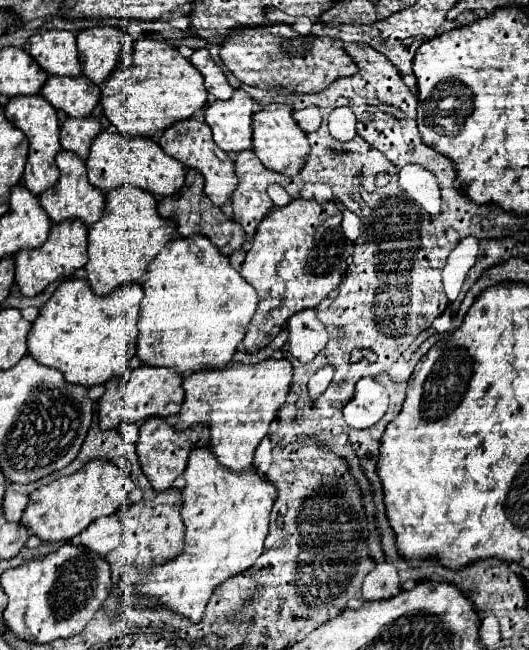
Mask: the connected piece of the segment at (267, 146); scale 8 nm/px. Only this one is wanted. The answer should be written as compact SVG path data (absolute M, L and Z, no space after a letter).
M265 104L263 110L253 114L253 152L265 164L265 168L293 176L301 170L305 156L309 152L309 142L305 132L293 120L291 104Z

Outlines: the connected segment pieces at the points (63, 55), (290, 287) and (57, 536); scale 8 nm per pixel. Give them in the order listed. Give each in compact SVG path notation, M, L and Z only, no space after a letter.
M43 30L29 38L29 54L51 76L77 76L81 64L75 34L67 30Z
M295 198L287 206L275 206L269 216L261 220L251 250L247 250L239 270L259 294L257 312L243 340L247 352L257 352L267 346L295 312L315 308L339 286L353 254L353 242L345 238L341 218L343 212L335 200L319 204L317 200Z
M89 460L81 472L73 476L63 476L37 488L29 496L29 504L23 512L21 524L29 528L31 534L39 536L43 542L61 542L71 540L81 530L85 530L99 516L109 516L123 502L129 500L131 490L135 488L133 480L111 460Z

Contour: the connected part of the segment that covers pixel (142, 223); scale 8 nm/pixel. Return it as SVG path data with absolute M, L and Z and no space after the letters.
M129 184L109 190L103 216L89 226L89 260L85 264L85 270L93 292L103 296L117 286L143 278L149 262L173 236L175 222L173 218L159 216L157 200L151 192L133 188Z

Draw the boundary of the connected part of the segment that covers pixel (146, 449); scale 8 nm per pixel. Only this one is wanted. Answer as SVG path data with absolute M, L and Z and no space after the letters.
M153 416L153 420L145 420L139 428L139 440L137 440L137 456L139 456L139 464L143 468L143 474L149 478L151 486L155 490L167 490L171 488L173 480L183 474L183 470L187 468L187 458L191 454L193 448L209 444L209 428L205 428L205 424L193 426L193 428L185 428L185 430L175 430L167 420L157 420Z

